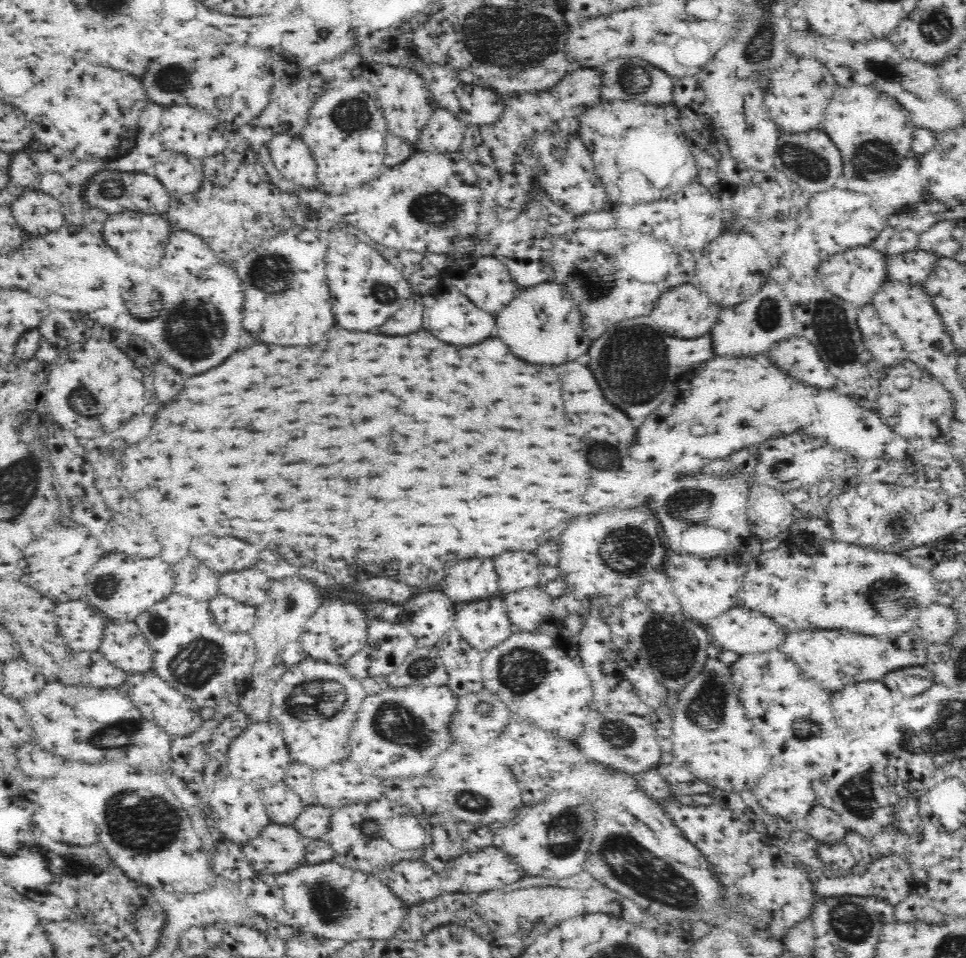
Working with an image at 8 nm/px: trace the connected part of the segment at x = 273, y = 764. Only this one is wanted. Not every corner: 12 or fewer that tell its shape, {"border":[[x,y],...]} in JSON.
{"border":[[275,720],[250,722],[227,752],[230,774],[278,782],[294,758]]}

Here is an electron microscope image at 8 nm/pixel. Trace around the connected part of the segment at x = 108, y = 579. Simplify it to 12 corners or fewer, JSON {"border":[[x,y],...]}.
{"border":[[108,551],[87,601],[134,621],[173,592],[175,565]]}

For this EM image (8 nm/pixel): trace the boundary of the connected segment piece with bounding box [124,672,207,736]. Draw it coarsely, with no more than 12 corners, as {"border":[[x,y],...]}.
{"border":[[155,672],[129,673],[141,713],[172,736],[193,735],[207,714]]}

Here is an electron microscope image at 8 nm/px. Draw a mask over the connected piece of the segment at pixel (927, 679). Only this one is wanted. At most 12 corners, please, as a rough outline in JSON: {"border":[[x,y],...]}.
{"border":[[927,666],[898,668],[885,676],[897,697],[916,697],[935,684]]}

